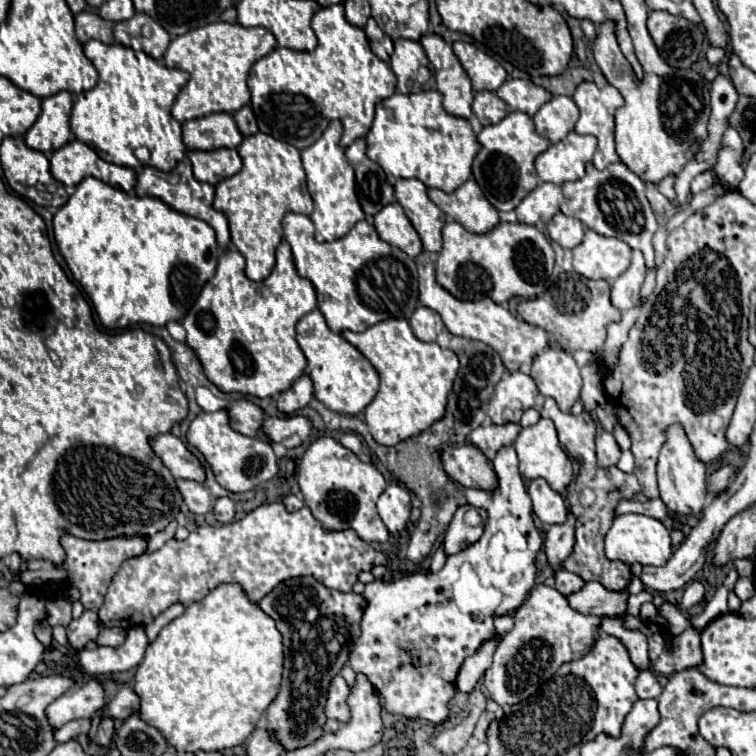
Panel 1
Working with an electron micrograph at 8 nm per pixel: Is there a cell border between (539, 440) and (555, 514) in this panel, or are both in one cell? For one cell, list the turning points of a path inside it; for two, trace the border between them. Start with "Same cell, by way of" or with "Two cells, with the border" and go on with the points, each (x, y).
Two cells, with the border (527, 481), (534, 480), (538, 477), (544, 478), (548, 482), (548, 485), (553, 490), (555, 490), (555, 492), (564, 495)

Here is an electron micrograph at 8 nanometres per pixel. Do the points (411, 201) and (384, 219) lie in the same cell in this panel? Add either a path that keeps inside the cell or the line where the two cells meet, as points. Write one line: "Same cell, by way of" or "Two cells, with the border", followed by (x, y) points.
Two cells, with the border (396, 201), (403, 207), (407, 218), (409, 218), (413, 228), (419, 234), (424, 251)

